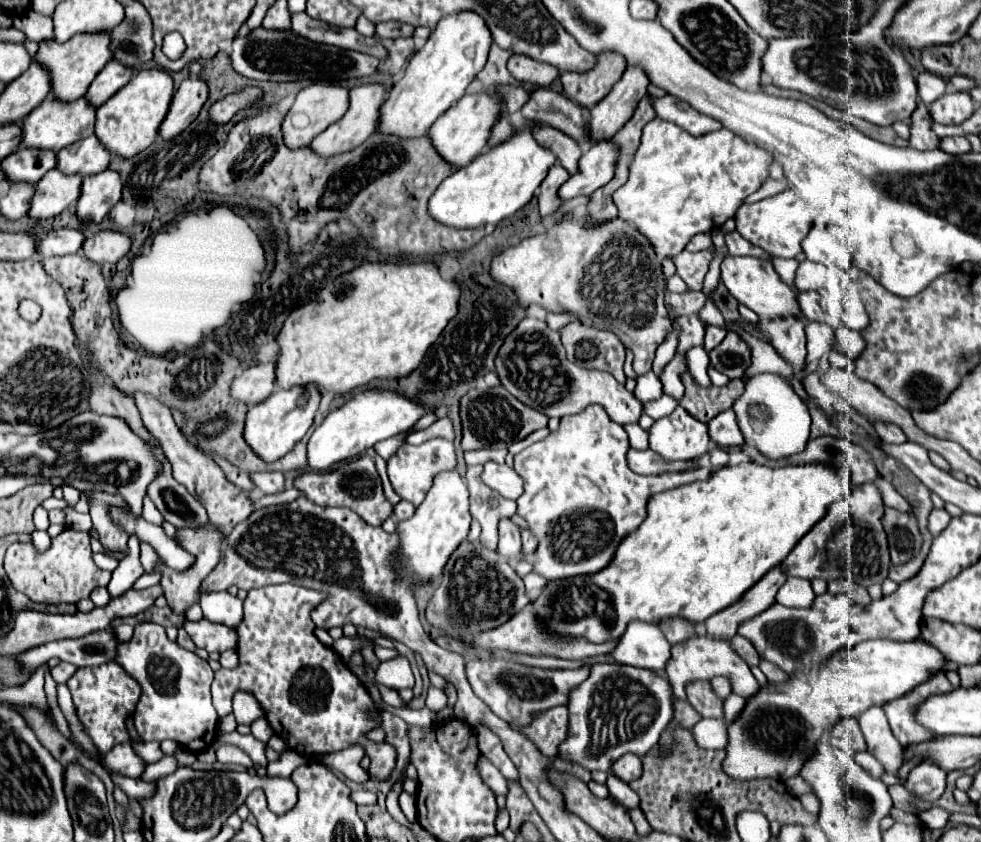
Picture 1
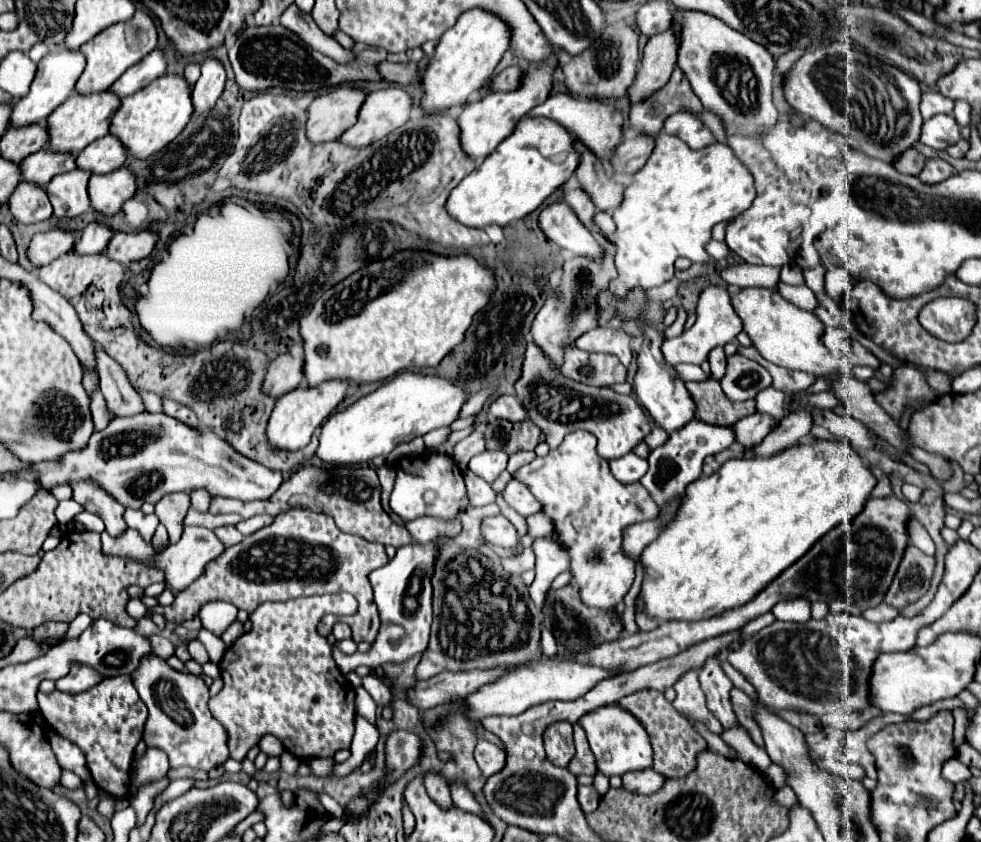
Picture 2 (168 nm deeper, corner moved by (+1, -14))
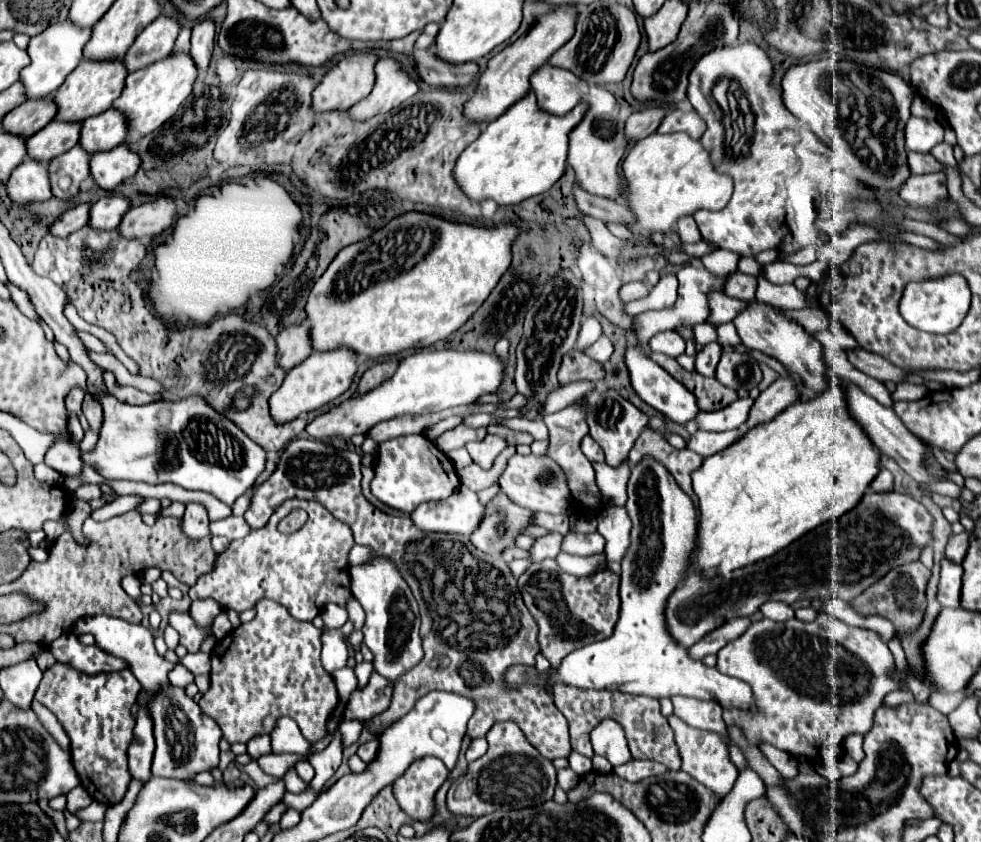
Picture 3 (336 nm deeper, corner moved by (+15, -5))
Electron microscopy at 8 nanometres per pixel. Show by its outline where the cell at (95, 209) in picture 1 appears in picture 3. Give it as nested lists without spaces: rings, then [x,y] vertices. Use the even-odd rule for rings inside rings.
[[[118,145],[112,151],[96,153],[90,159],[90,175],[104,191],[112,191],[116,185],[134,177],[140,159],[126,145]]]

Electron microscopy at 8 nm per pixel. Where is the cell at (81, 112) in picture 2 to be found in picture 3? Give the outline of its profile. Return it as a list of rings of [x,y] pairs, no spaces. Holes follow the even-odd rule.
[[[82,61],[60,85],[60,89],[54,93],[54,103],[58,107],[56,121],[66,121],[66,123],[82,123],[88,117],[100,115],[106,109],[112,107],[112,101],[120,95],[126,79],[126,69],[122,61]]]

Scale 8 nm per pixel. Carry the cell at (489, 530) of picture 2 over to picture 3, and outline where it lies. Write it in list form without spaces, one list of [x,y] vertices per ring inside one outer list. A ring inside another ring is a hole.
[[[460,487],[460,491],[452,493],[446,501],[418,505],[410,513],[410,519],[422,531],[472,535],[484,519],[484,505],[474,491]]]

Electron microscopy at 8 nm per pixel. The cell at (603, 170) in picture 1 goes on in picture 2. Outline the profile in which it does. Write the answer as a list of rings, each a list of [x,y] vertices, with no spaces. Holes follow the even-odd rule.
[[[636,134],[636,136],[628,136],[616,150],[616,156],[612,160],[612,168],[616,174],[622,172],[638,172],[644,164],[646,158],[652,154],[654,150],[654,136],[646,136],[646,134]]]

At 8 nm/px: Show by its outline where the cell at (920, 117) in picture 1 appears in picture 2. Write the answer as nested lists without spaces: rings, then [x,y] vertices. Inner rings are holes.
[[[934,158],[934,160],[928,160],[926,168],[922,170],[922,174],[918,178],[922,178],[922,182],[942,182],[942,180],[954,176],[954,174],[958,174],[956,168],[952,168],[942,158]]]

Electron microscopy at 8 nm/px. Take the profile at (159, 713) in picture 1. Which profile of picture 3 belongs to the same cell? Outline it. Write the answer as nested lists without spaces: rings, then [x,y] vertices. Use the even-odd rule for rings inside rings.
[[[162,685],[156,693],[142,689],[138,693],[138,705],[148,707],[152,723],[154,723],[154,739],[156,739],[156,753],[152,763],[152,775],[158,777],[172,777],[172,779],[192,779],[200,771],[208,771],[210,767],[218,765],[218,743],[222,739],[222,731],[218,723],[204,715],[198,703],[186,695],[182,687],[176,685]],[[188,729],[190,739],[182,733]]]

